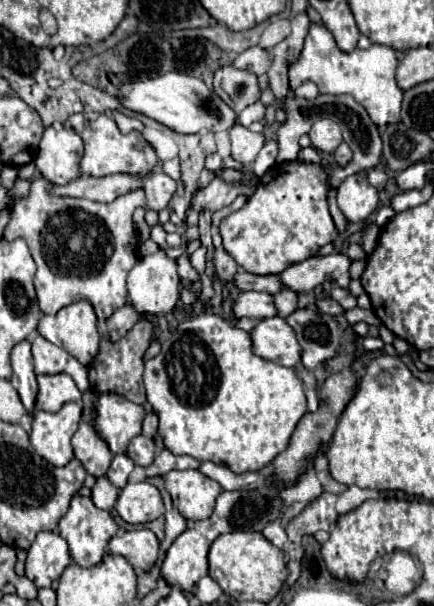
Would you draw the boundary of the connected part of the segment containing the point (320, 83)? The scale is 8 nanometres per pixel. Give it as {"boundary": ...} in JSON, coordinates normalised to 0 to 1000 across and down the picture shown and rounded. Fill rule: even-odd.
{"boundary":[[[717,40],[703,63],[698,89],[680,106],[666,109],[671,149],[684,149],[698,135],[721,135],[735,155],[809,155],[846,185],[869,208],[887,208],[924,198],[929,149],[910,135],[915,92],[910,83],[882,73],[855,73],[855,79],[818,79],[809,89],[776,79],[767,56],[735,40]]]}

